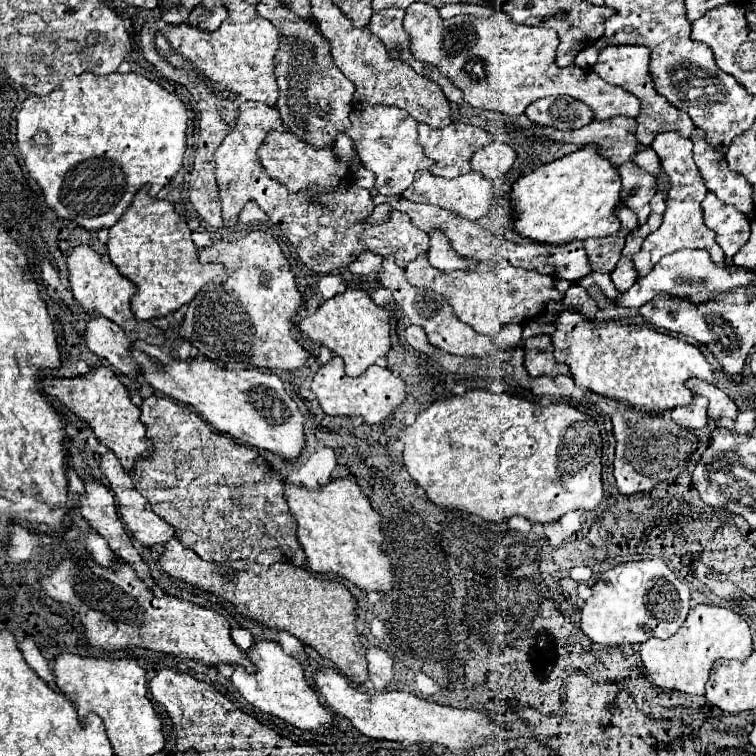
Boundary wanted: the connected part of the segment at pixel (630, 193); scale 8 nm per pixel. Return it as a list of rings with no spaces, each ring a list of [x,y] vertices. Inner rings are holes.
[[[624,163],[618,167],[622,177],[622,195],[624,205],[628,205],[642,225],[650,213],[650,199],[656,193],[656,177],[640,169],[636,163]]]

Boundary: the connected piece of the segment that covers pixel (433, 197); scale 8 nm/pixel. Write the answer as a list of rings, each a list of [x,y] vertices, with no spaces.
[[[416,171],[414,183],[402,195],[410,201],[432,203],[432,205],[448,209],[456,215],[462,215],[466,219],[476,221],[476,219],[484,217],[494,203],[494,181],[490,181],[490,179],[468,179],[468,173],[454,177],[454,179],[442,179],[442,177],[432,175],[430,171]]]

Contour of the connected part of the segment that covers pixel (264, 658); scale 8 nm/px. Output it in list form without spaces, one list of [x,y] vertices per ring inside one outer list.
[[[268,639],[254,641],[254,645],[246,651],[246,655],[252,661],[252,665],[256,667],[256,671],[246,673],[244,667],[232,665],[230,681],[248,703],[252,703],[254,707],[258,707],[264,713],[284,719],[286,723],[290,723],[294,727],[300,727],[300,729],[306,729],[312,733],[330,731],[332,713],[320,705],[316,693],[310,689],[310,685],[304,679],[302,665],[292,655],[286,655],[284,649],[276,641],[268,641]]]

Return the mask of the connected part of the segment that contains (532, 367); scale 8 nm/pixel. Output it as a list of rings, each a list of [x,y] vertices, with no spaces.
[[[536,335],[524,343],[524,367],[532,377],[540,375],[568,375],[566,367],[558,367],[552,355],[554,347],[548,335]]]

